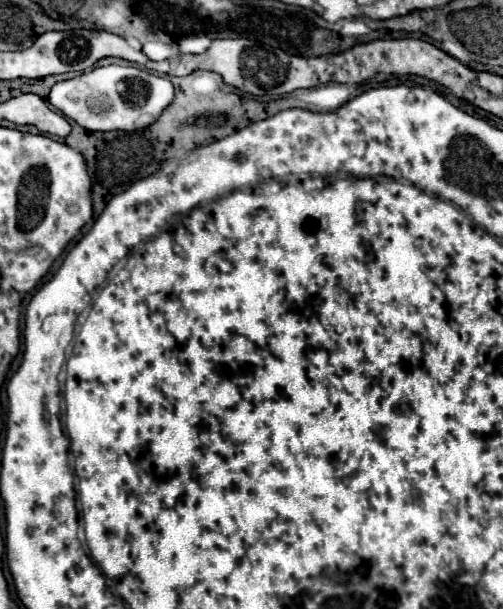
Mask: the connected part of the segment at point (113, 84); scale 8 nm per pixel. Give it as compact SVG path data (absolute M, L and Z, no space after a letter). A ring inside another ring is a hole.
M102 66L82 73L74 79L60 81L52 87L48 101L74 119L80 127L90 132L124 131L132 132L152 125L160 113L170 105L174 87L168 79L142 71L138 67ZM110 113L110 117L106 117Z

